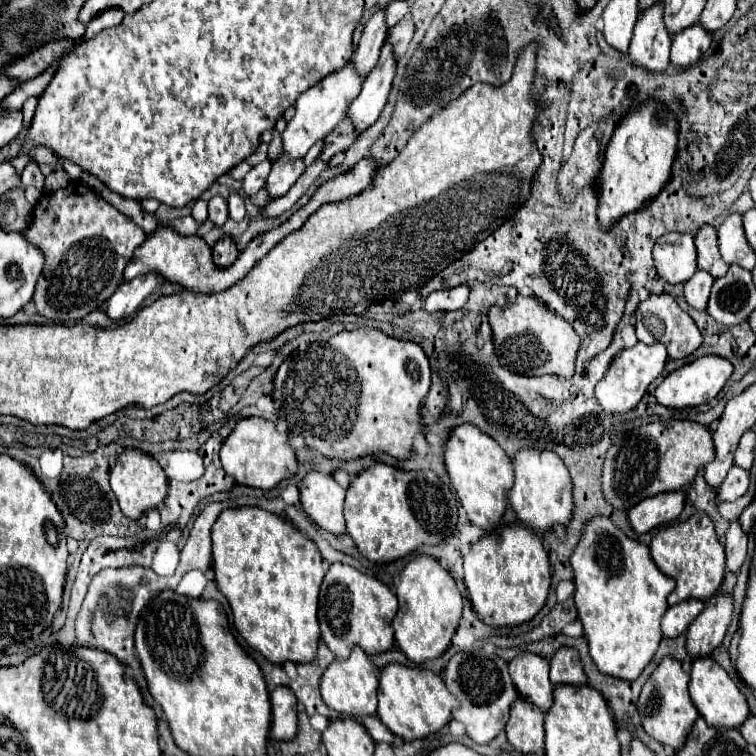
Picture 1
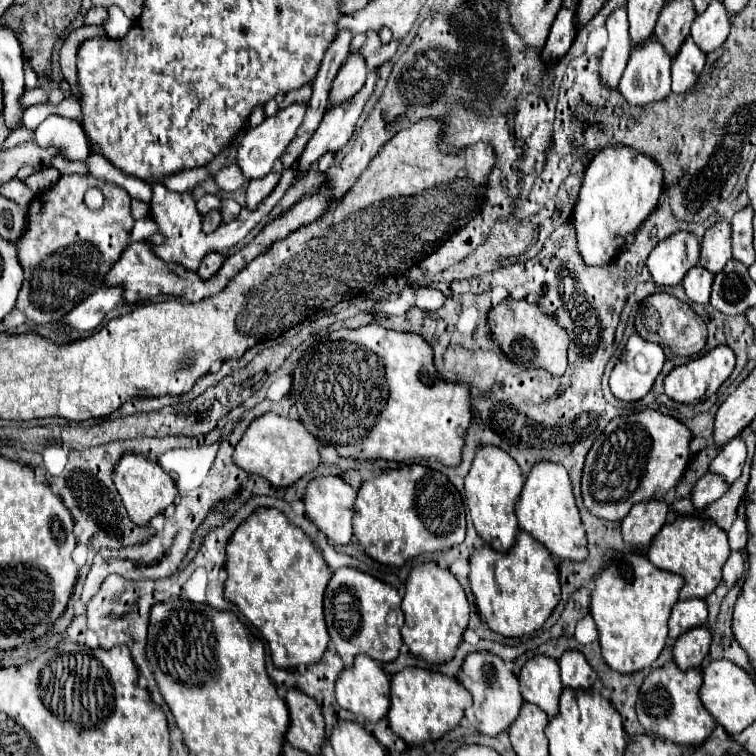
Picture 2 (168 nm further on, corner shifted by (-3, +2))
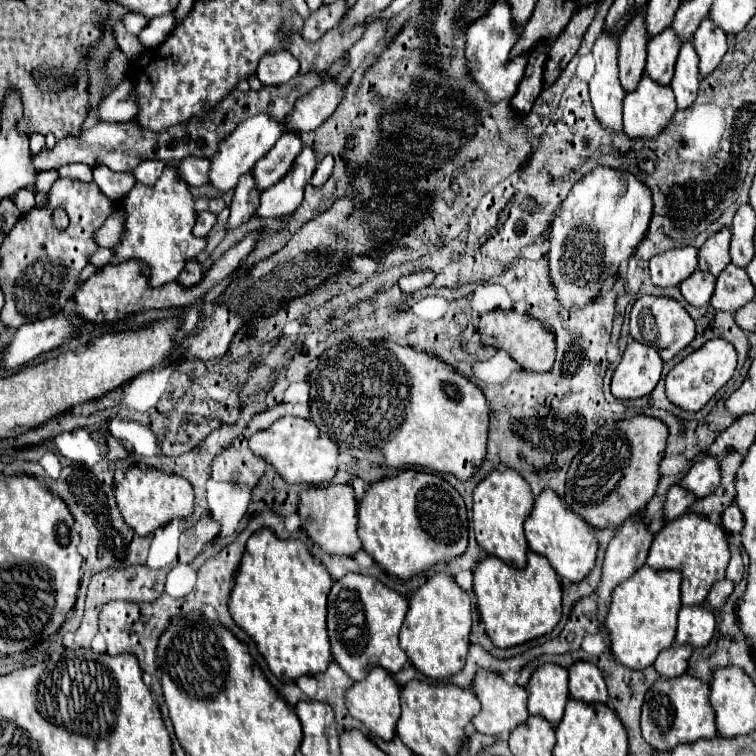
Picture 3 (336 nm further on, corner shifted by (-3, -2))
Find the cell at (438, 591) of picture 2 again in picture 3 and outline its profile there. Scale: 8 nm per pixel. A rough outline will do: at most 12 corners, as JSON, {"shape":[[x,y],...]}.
{"shape":[[436,574],[410,598],[400,646],[448,678],[470,644],[470,596]]}

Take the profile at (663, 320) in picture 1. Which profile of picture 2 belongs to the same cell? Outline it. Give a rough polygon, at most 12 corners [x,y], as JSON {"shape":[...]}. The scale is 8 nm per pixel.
{"shape":[[656,292],[636,310],[636,332],[666,358],[694,356],[706,324],[682,300]]}

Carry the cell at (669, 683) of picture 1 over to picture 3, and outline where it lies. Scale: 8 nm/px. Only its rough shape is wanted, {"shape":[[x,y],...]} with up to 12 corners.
{"shape":[[658,678],[642,736],[658,752],[716,738],[710,686]]}

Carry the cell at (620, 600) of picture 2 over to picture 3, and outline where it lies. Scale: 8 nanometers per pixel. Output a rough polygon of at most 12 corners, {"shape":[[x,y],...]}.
{"shape":[[642,566],[612,592],[604,626],[620,664],[672,646],[678,570]]}

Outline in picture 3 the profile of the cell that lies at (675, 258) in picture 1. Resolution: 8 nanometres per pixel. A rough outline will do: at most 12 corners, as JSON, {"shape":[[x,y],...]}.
{"shape":[[694,246],[650,258],[654,286],[678,286],[698,266]]}

